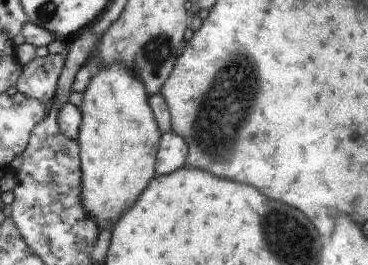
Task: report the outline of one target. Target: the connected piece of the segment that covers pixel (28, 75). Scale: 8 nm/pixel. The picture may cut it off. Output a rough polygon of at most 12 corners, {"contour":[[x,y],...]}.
{"contour":[[36,57],[16,90],[48,107],[55,98],[64,58]]}

